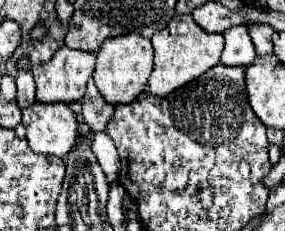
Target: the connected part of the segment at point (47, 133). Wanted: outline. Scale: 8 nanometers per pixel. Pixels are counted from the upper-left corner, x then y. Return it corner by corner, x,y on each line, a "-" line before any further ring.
35,103
23,109
27,141
35,153
65,159
79,141
79,121
69,105

